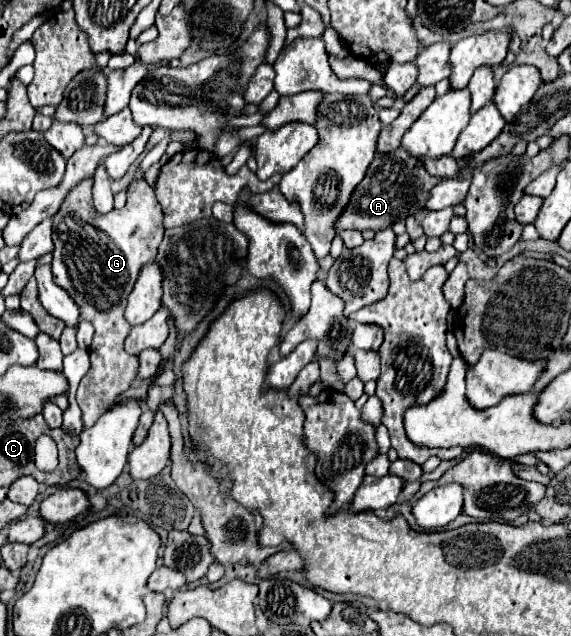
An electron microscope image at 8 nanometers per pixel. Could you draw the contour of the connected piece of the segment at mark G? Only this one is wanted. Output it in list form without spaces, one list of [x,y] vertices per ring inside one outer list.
[[[84,180],[70,190],[54,216],[54,232],[70,234],[52,236],[54,280],[72,296],[72,300],[76,300],[80,318],[88,320],[96,330],[90,344],[90,370],[76,392],[84,428],[96,424],[96,420],[108,410],[108,404],[112,404],[116,396],[124,394],[138,374],[138,356],[124,352],[124,338],[130,332],[130,324],[124,320],[124,304],[140,268],[152,262],[164,236],[164,212],[152,186],[146,180],[138,180],[128,186],[126,194],[123,208],[99,214],[96,208],[92,208],[92,180]]]

